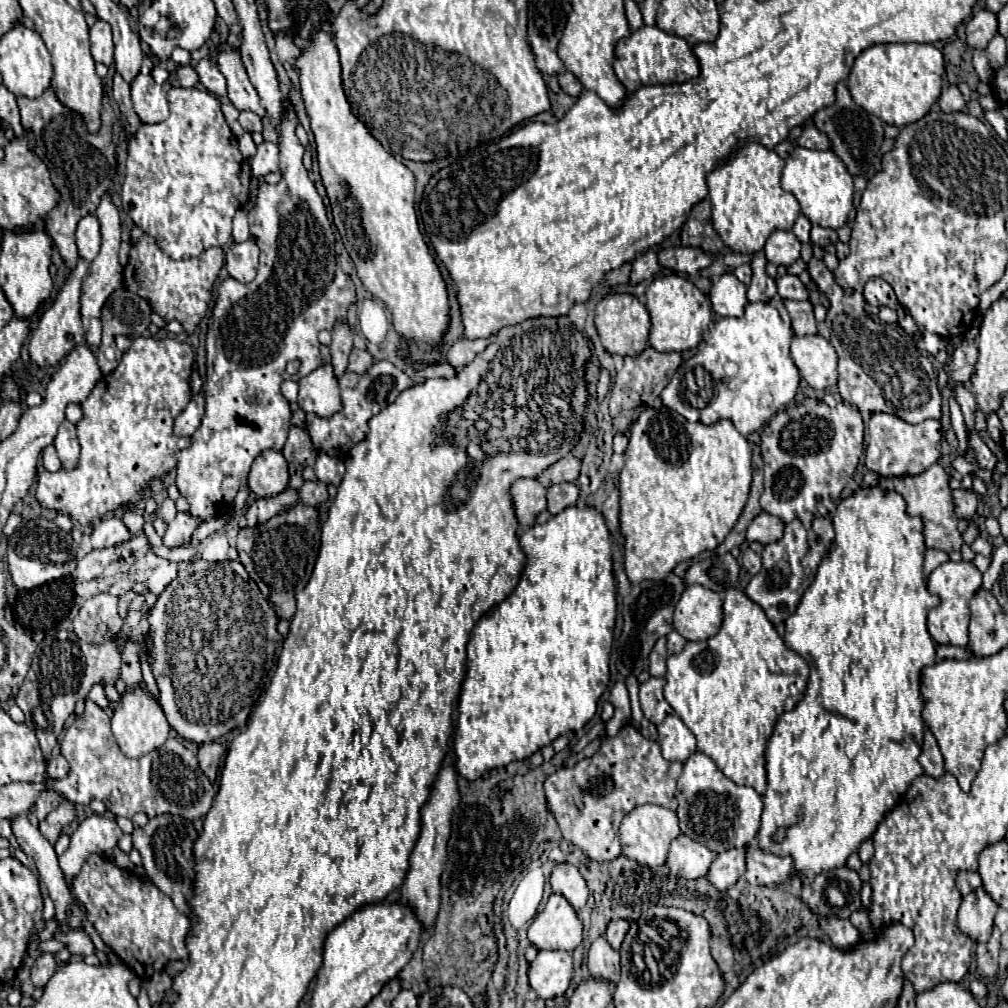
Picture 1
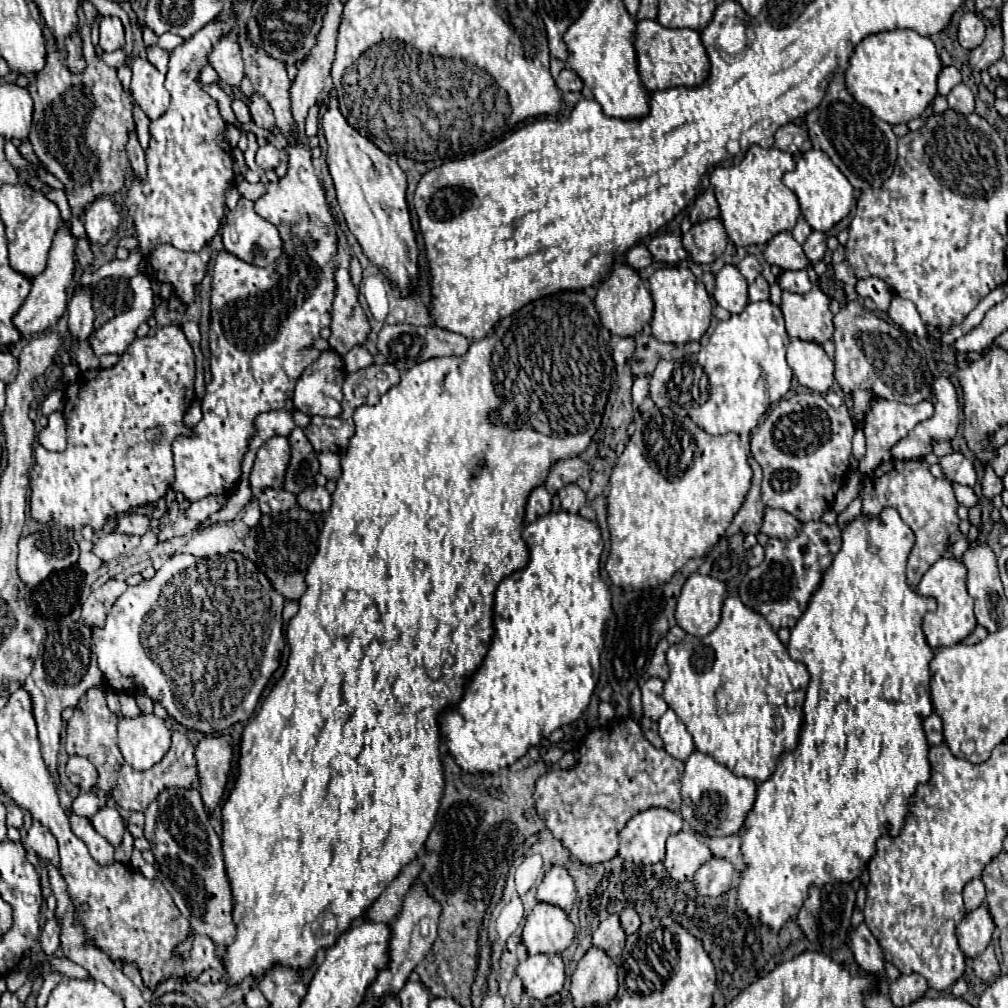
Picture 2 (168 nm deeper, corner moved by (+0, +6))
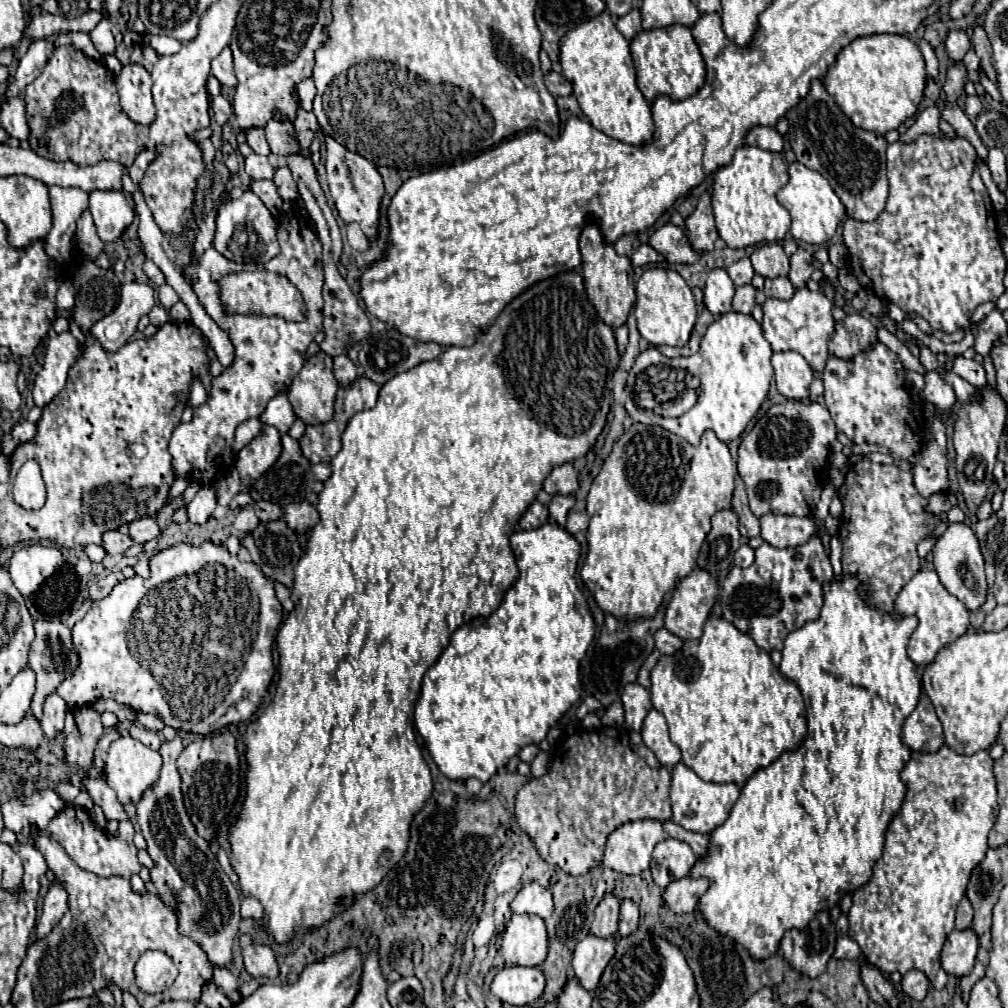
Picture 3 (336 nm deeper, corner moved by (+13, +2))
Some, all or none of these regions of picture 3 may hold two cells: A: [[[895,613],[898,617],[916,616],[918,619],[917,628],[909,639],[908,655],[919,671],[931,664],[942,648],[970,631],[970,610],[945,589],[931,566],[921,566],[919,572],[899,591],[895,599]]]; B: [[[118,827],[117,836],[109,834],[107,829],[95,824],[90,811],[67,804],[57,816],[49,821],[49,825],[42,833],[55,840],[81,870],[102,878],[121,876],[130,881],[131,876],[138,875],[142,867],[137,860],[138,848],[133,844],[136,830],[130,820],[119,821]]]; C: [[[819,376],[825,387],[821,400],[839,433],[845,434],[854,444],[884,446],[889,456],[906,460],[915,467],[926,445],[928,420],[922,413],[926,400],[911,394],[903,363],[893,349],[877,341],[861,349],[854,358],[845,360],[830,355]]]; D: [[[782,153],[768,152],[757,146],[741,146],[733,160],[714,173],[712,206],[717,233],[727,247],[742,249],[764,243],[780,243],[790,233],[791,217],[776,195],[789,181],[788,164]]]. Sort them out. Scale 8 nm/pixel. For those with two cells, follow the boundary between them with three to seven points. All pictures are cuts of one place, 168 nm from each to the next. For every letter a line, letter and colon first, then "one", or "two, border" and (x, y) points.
A: one
B: one
C: one
D: one

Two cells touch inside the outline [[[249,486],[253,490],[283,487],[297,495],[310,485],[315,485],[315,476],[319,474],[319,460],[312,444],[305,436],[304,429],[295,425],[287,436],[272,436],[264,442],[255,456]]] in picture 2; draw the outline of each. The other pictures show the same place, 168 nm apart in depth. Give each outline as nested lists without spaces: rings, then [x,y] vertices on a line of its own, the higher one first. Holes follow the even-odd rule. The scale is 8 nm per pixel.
[[[295,425],[288,435],[291,459],[288,464],[283,488],[297,495],[310,485],[315,485],[315,476],[319,474],[319,460],[312,444],[305,436],[304,429]]]
[[[272,436],[264,442],[255,456],[249,486],[253,490],[283,487],[285,473],[291,459],[287,436]]]

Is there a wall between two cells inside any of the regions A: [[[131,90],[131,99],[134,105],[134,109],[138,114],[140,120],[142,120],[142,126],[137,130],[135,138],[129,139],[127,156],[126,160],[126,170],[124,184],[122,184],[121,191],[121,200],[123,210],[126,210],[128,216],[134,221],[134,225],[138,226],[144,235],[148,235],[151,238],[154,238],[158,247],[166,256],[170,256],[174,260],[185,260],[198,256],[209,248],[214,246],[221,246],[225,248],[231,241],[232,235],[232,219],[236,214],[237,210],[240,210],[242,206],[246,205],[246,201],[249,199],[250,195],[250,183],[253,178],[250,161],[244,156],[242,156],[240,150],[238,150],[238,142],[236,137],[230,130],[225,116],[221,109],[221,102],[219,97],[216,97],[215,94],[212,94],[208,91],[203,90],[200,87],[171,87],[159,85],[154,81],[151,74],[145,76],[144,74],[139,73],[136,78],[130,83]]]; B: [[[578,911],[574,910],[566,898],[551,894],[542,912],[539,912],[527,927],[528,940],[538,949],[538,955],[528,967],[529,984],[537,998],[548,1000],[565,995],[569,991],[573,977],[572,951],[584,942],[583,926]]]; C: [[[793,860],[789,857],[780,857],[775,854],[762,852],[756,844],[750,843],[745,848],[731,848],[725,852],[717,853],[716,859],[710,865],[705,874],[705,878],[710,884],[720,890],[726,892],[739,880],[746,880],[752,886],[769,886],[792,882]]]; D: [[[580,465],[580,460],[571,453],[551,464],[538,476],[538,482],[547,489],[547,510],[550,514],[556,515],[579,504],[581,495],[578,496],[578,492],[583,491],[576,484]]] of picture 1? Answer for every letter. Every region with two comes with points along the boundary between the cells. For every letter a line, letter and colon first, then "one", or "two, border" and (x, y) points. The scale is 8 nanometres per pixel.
A: two, border (166, 88), (168, 115), (156, 123), (142, 123)
B: two, border (539, 951), (541, 949), (564, 949), (571, 953)
C: two, border (745, 848), (745, 868), (740, 877), (741, 879)
D: two, border (575, 483), (564, 481), (553, 484), (547, 489)

